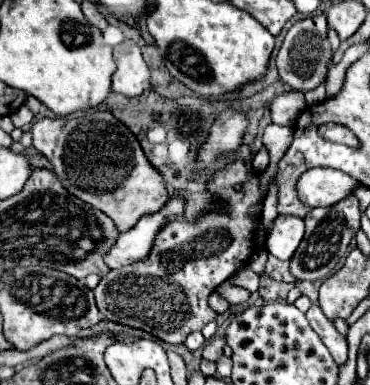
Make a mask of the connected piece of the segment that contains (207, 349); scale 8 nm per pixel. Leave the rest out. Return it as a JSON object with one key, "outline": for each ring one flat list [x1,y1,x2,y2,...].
{"outline":[[220,336,220,338,214,338,212,342,208,342,206,346,204,346,204,358,206,360,212,360,212,362,216,362,220,356,222,356,222,348,224,348,224,344,226,344,226,340,224,340,224,336]]}

